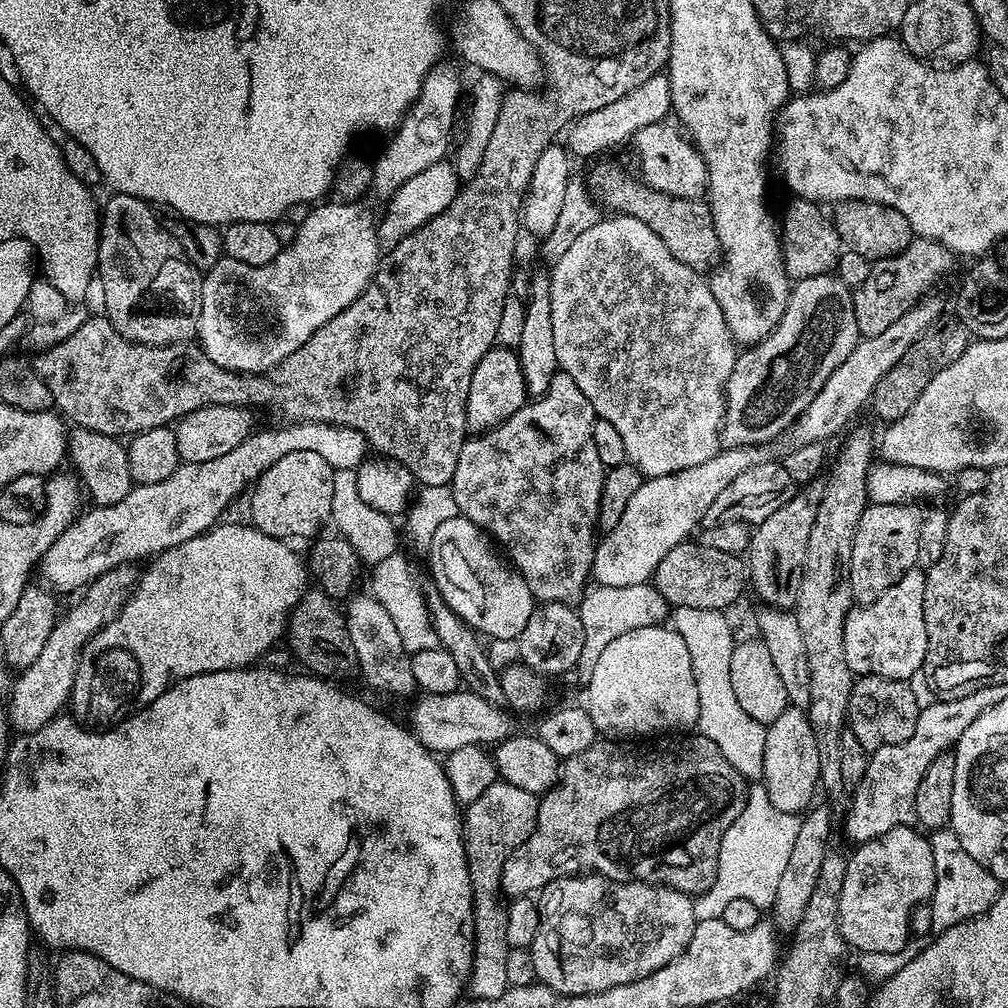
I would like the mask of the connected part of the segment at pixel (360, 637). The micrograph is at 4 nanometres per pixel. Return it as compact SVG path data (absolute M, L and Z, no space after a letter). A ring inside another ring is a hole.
M371 594L353 595L347 604L344 621L350 630L350 642L354 642L359 675L361 677L364 675L368 679L370 687L381 688L384 692L393 692L396 696L408 696L411 692L415 693L417 687L412 673L412 658L402 646L398 626L394 626L394 618L390 618L386 606L382 606L382 602L378 602Z

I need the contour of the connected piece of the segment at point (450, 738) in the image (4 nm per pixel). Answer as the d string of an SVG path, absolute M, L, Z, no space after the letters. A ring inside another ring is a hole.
M461 690L450 694L427 693L419 698L421 700L412 708L410 728L434 754L462 750L462 746L471 744L483 746L488 743L489 746L495 746L501 740L507 740L513 735L514 728L511 720L513 717L505 709L491 705L472 691Z

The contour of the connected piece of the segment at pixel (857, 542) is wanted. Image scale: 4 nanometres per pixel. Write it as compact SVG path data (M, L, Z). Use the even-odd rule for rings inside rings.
M915 503L907 504L873 504L864 509L858 522L858 530L854 534L854 550L850 554L850 578L852 583L852 599L857 605L874 602L890 586L897 584L902 574L913 571L917 567L916 559L920 556L920 531L924 528L924 516L916 509Z

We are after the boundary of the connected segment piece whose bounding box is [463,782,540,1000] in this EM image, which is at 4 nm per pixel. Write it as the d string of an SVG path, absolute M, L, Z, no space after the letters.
M497 782L482 790L482 794L474 803L467 805L464 821L464 853L468 855L468 876L472 880L473 919L474 919L474 955L472 958L472 975L468 977L467 991L477 1000L502 998L502 994L510 987L506 978L507 958L510 951L506 932L508 908L501 895L500 879L504 864L534 834L536 819L540 810L540 802L535 792L520 790L518 786Z

